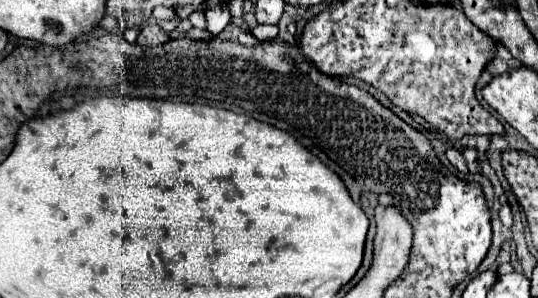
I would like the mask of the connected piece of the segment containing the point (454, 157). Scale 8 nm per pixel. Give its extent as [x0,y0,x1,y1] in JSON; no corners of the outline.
[446,149,468,173]

